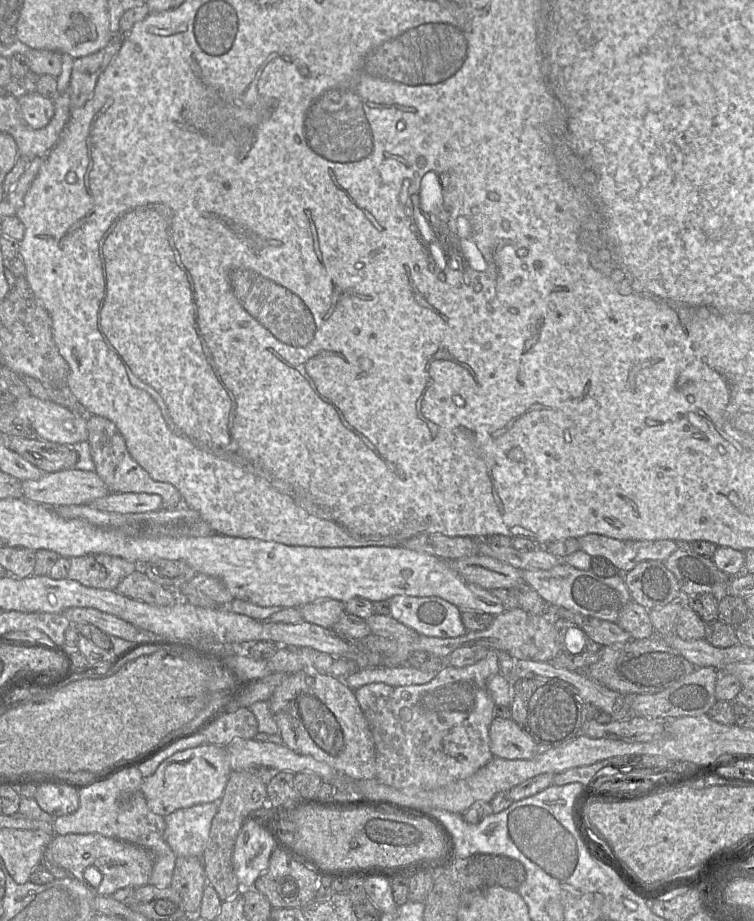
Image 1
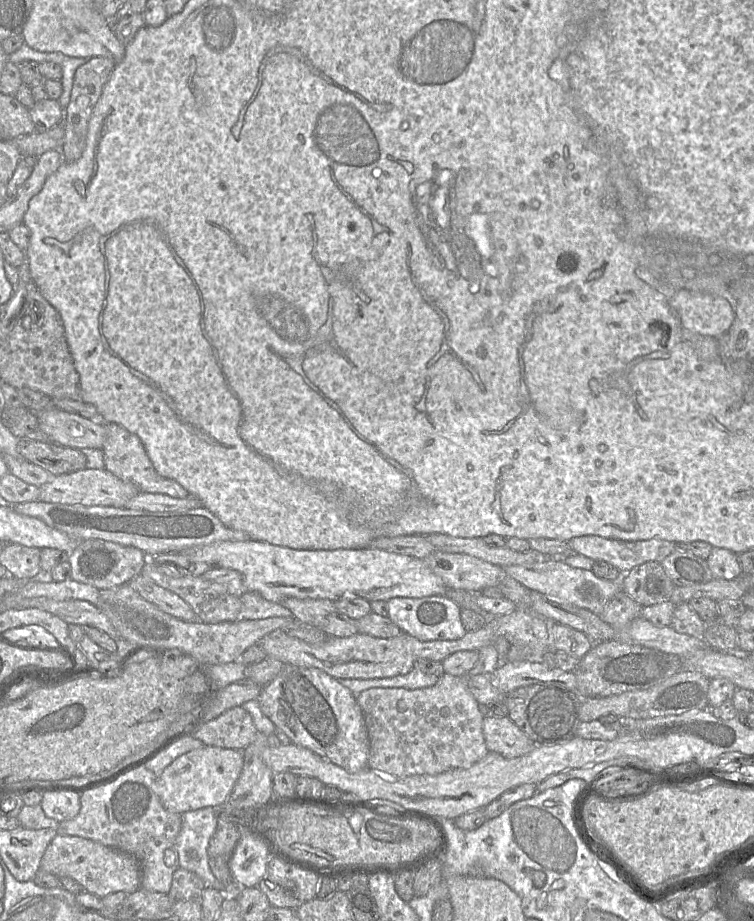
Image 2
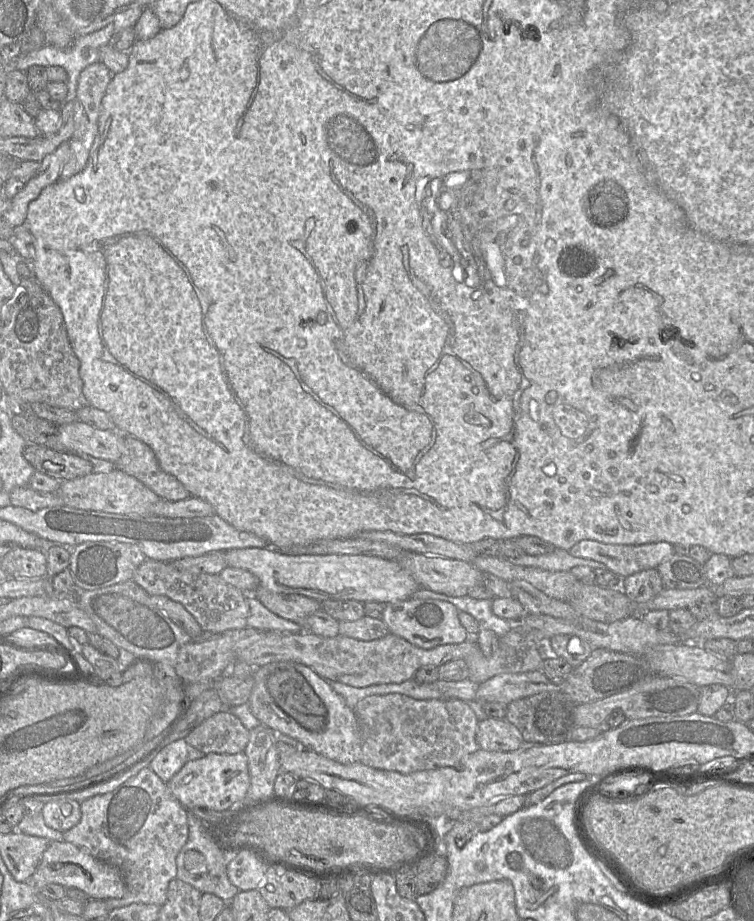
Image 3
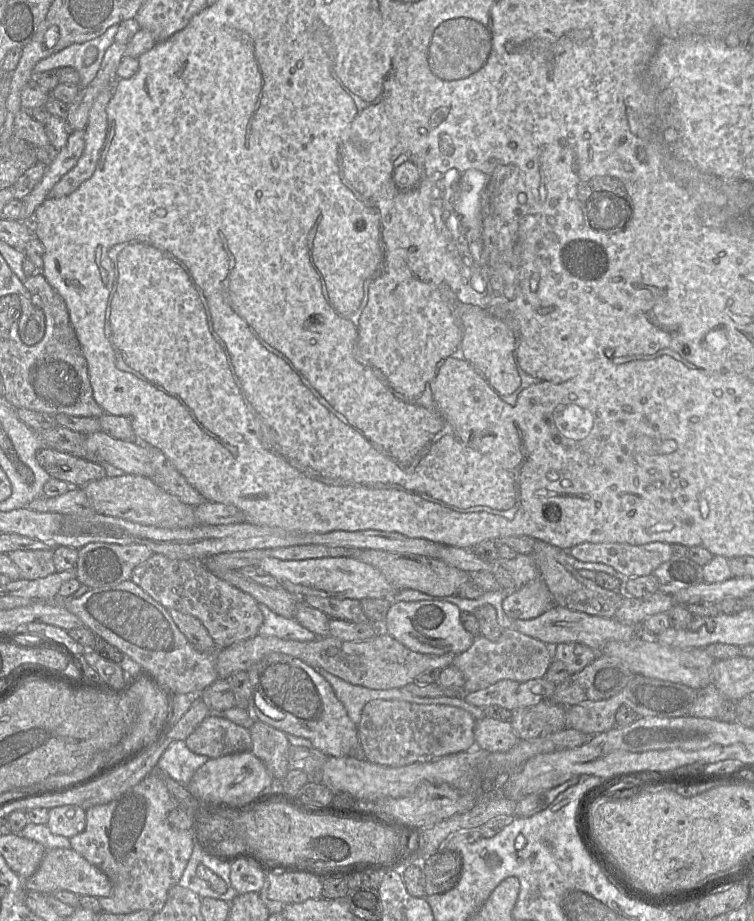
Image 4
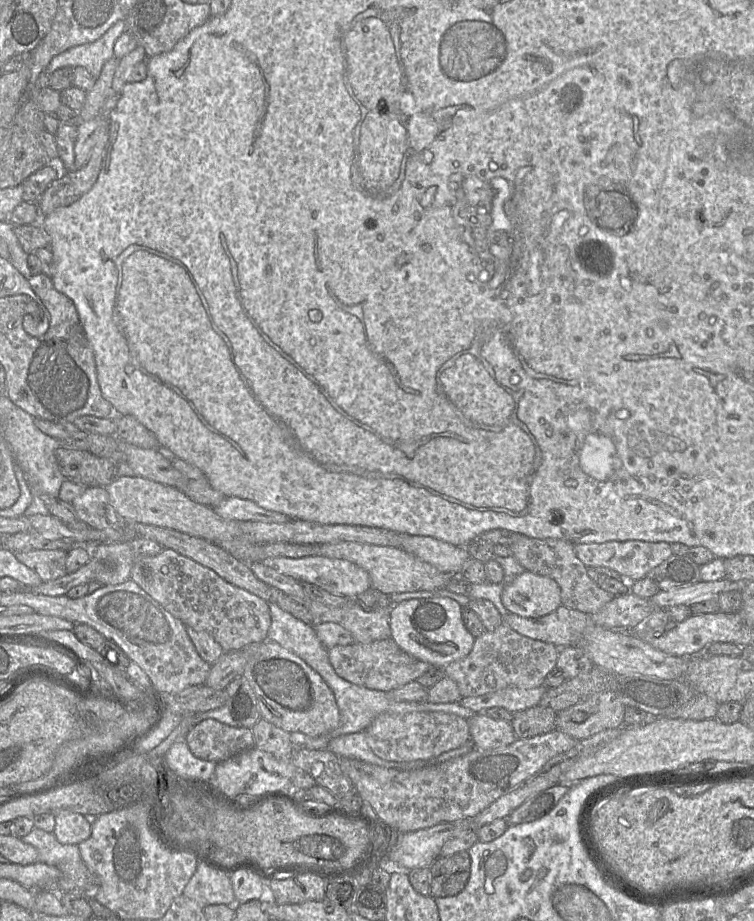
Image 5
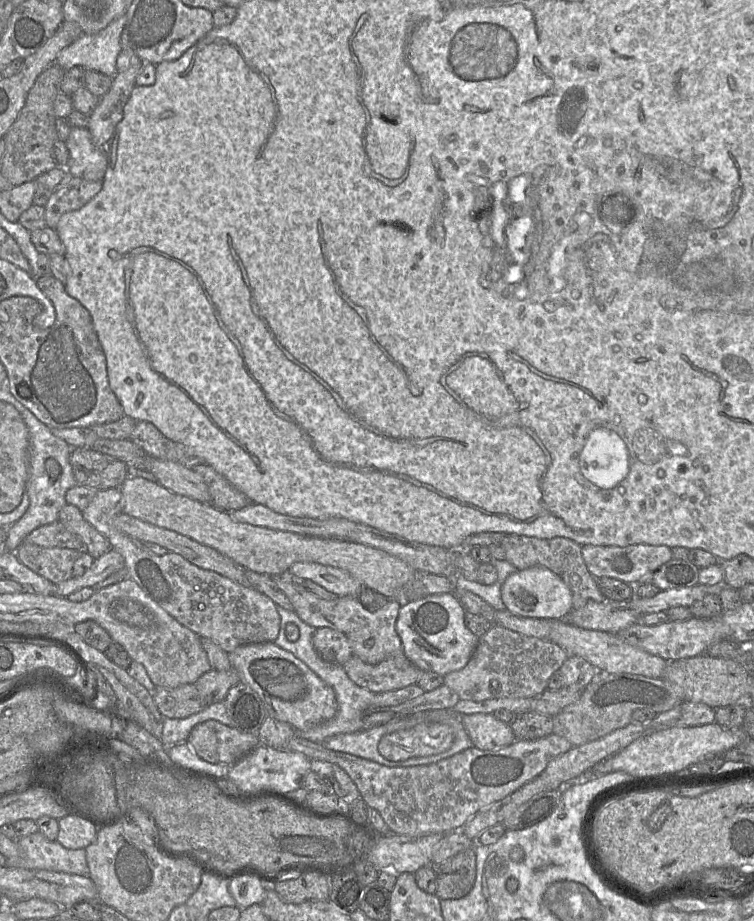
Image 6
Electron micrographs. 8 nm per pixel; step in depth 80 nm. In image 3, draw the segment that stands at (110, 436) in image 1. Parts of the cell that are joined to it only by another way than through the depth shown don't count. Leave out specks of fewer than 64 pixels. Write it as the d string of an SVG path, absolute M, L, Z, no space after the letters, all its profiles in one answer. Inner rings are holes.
M123 435L123 454L115 468L141 481L161 499L179 501L191 496L176 477L160 467L151 448L133 436Z

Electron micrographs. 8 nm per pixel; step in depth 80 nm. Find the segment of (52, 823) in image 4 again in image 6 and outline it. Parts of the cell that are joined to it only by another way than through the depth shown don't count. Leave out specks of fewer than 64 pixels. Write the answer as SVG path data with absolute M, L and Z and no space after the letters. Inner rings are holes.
M67 813L58 824L57 841L67 849L85 849L96 840L98 829L83 818Z

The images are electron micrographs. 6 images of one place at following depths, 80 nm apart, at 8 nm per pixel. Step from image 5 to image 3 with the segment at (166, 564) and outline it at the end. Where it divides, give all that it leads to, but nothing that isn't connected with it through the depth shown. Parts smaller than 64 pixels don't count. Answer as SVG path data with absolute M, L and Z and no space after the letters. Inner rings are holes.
M146 559L136 570L133 581L140 585L150 596L151 595L164 595L171 598L174 601L181 603L196 619L196 621L201 626L204 633L220 633L227 630L232 629L242 629L247 627L247 618L249 616L250 608L247 599L247 595L253 595L251 593L244 593L243 591L239 590L238 588L226 583L219 575L217 574L206 574L206 573L191 573L185 570L179 570L176 568L172 562L165 562L165 561L158 561L152 559Z

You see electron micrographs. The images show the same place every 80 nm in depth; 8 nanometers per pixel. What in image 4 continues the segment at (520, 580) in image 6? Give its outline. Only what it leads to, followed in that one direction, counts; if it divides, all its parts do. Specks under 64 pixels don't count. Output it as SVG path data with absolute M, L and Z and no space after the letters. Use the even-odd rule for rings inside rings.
M536 578L507 596L502 607L511 619L530 620L539 617L555 605L546 583Z

